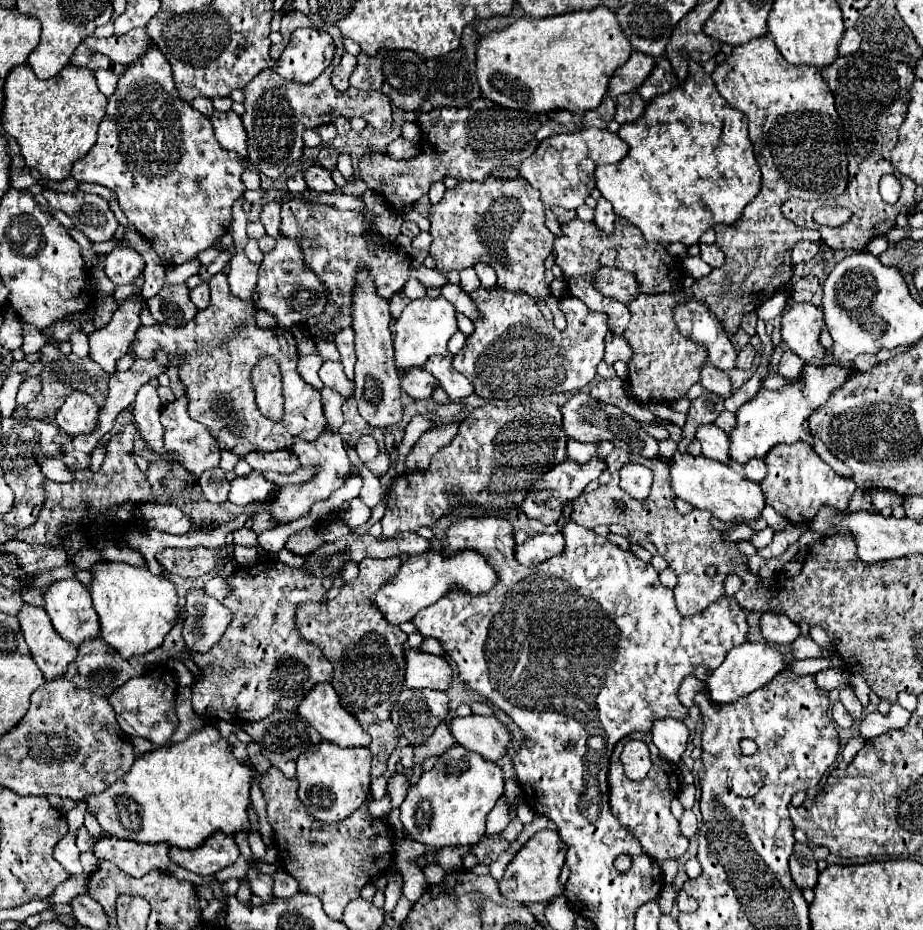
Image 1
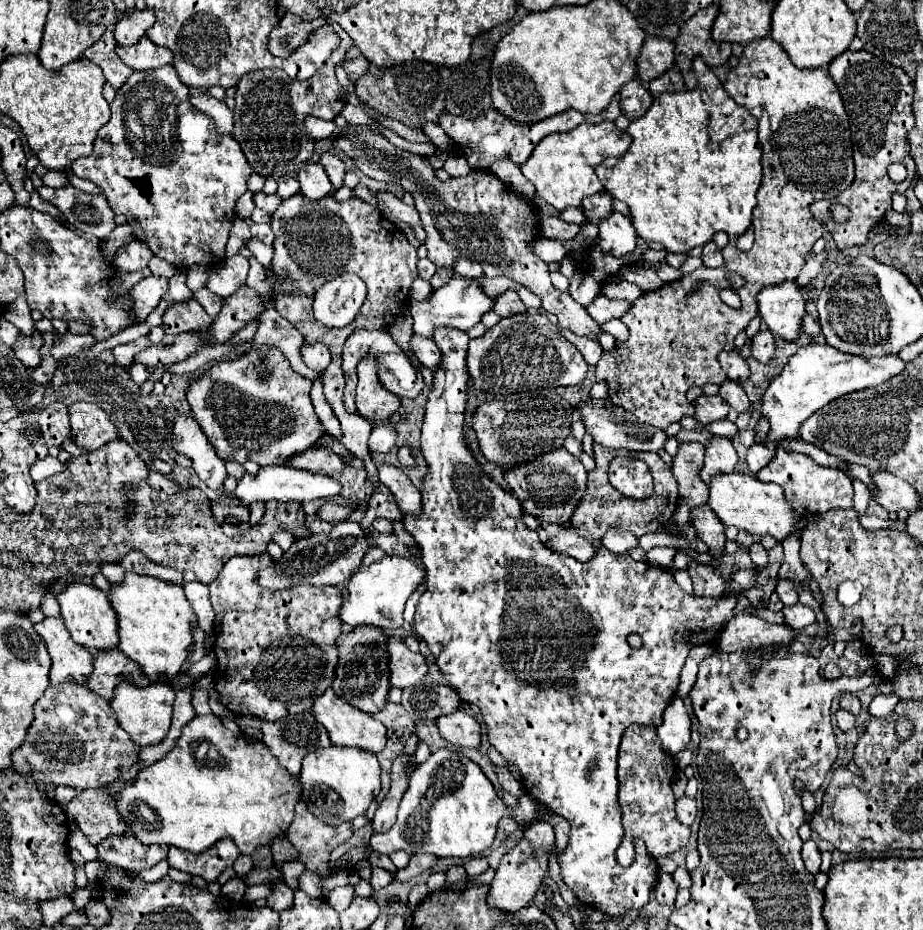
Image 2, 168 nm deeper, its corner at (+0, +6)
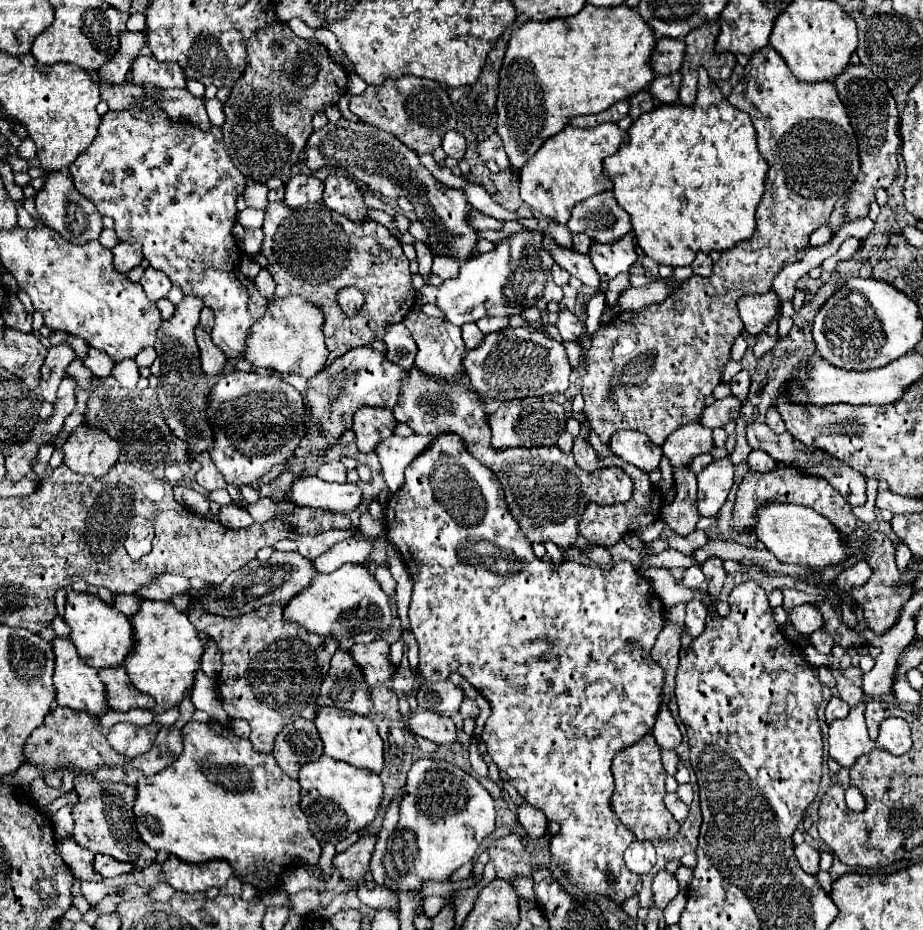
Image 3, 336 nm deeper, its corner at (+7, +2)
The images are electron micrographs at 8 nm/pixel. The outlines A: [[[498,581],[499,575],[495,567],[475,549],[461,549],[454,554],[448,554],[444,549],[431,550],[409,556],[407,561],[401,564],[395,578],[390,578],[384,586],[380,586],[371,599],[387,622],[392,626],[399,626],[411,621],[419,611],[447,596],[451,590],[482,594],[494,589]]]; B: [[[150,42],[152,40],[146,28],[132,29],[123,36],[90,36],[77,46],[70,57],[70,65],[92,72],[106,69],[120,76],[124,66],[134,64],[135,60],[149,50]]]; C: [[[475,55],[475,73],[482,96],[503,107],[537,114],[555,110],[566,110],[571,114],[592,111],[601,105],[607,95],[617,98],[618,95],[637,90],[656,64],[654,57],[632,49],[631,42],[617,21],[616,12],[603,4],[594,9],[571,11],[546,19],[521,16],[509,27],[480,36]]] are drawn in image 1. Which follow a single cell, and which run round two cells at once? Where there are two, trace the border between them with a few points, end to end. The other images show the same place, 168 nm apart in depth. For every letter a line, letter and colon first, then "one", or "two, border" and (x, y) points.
A: one
B: two, border (82, 43), (92, 50), (108, 56), (116, 63), (124, 65)
C: two, border (633, 50), (626, 61), (609, 78), (607, 94)

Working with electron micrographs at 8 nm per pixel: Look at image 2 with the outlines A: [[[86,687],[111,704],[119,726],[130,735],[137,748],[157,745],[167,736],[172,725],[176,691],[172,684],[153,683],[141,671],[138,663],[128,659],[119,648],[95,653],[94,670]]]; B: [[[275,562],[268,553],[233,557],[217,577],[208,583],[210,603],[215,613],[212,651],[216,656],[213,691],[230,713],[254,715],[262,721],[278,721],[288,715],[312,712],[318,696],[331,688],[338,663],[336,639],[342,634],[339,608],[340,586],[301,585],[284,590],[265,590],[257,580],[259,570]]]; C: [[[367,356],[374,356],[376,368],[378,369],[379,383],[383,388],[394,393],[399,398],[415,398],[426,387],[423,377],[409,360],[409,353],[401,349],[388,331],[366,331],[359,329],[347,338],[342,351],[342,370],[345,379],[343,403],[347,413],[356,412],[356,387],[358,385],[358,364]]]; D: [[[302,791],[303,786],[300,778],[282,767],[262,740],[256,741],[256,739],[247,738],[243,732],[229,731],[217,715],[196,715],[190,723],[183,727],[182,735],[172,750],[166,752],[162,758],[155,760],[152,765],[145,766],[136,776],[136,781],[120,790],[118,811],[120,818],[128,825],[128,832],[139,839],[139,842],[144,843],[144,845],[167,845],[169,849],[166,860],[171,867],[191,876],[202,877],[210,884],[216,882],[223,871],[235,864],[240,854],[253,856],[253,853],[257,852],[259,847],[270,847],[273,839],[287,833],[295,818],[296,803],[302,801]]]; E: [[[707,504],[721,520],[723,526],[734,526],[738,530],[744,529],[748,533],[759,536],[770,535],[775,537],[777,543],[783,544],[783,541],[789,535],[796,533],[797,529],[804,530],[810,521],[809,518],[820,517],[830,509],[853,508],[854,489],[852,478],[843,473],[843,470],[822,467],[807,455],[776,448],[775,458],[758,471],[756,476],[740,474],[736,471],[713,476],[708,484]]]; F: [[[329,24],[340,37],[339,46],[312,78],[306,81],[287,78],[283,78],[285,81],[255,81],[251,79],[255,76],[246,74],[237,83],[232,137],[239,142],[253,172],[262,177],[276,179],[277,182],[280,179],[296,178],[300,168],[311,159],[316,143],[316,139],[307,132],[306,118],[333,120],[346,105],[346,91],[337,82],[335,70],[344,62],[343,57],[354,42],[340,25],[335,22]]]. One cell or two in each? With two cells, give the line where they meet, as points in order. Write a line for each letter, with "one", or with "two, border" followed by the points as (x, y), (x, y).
A: two, border (149, 684), (140, 687), (128, 681), (122, 681), (113, 690), (111, 701)
B: one
C: one
D: two, border (169, 847), (175, 846), (192, 853), (202, 853), (217, 841), (229, 838), (240, 853)
E: two, border (755, 477), (775, 482), (782, 489), (785, 499), (792, 508), (809, 517)
F: one

